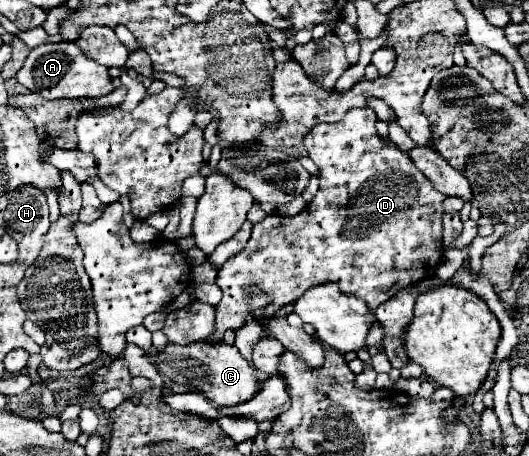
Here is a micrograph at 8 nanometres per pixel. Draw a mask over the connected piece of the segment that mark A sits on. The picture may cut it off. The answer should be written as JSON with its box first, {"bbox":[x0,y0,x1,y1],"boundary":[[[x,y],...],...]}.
{"bbox":[17,43,115,99],"boundary":[[[45,43],[35,47],[25,59],[23,67],[17,73],[17,81],[45,99],[81,99],[81,97],[103,97],[109,95],[115,87],[109,77],[109,67],[93,63],[75,43]]]}

